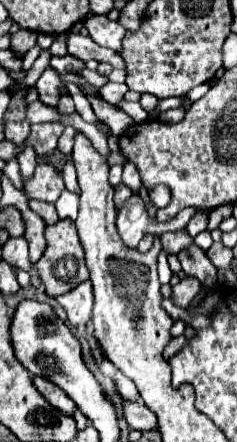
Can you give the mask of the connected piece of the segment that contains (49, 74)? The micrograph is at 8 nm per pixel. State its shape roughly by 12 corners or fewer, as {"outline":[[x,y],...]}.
{"outline":[[46,69],[36,83],[38,99],[56,107],[62,81],[54,69]]}

